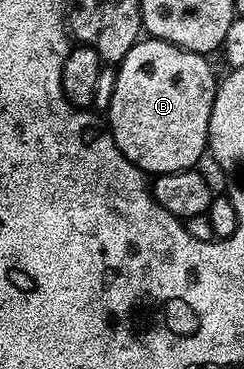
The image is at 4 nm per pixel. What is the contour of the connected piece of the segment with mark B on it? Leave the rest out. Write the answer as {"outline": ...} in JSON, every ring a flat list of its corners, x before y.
{"outline":[[141,38,116,68,116,85,106,111,106,123,112,129,118,150,122,150,122,154,141,172,186,172,195,169,199,165,196,163,206,156,210,114,218,87,218,76,212,73,208,60,207,55,187,52,165,40]]}

